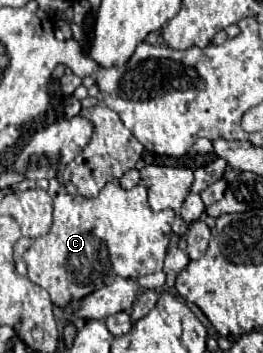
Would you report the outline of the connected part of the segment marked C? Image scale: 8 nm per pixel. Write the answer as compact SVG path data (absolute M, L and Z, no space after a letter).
M111 180L101 188L97 198L71 196L67 194L67 190L61 188L53 198L53 226L49 234L33 240L31 248L23 254L23 260L27 264L27 276L31 282L35 282L37 286L45 288L51 294L51 302L55 306L65 308L71 302L77 302L87 294L99 290L101 286L113 282L115 276L139 278L145 274L155 274L163 270L167 246L173 236L171 232L173 218L175 218L173 210L153 212L149 208L147 190L143 186L123 190L117 180Z

